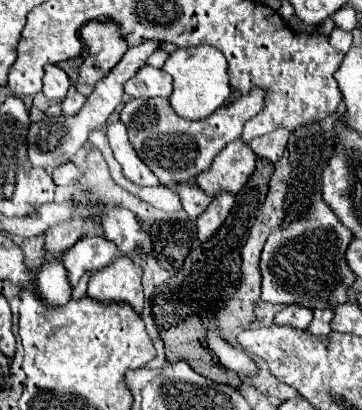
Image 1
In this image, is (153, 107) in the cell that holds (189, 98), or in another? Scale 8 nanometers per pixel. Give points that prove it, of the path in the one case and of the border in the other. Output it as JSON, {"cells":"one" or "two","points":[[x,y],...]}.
{"cells":"two","points":[[169,98],[171,107],[178,116],[193,121],[206,119],[217,111],[218,108],[225,105]]}

